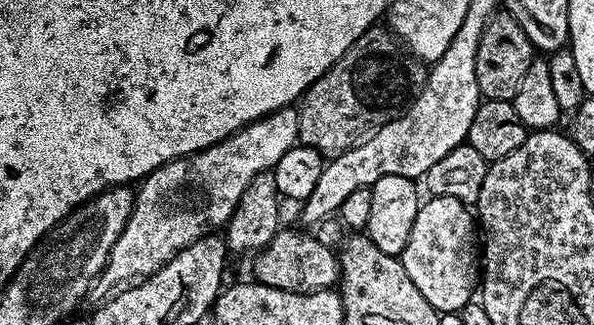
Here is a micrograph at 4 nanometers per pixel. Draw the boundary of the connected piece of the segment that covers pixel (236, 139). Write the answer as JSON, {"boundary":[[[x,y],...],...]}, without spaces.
{"boundary":[[[294,107],[282,108],[280,112],[269,114],[265,118],[261,118],[257,122],[247,124],[241,130],[237,130],[229,138],[225,138],[221,142],[217,142],[213,146],[209,146],[200,152],[194,152],[191,156],[180,156],[177,160],[170,160],[165,166],[161,166],[157,170],[153,170],[149,175],[143,177],[138,185],[135,195],[135,205],[129,214],[129,222],[125,222],[125,230],[121,230],[121,234],[117,238],[117,242],[113,242],[113,250],[109,250],[109,258],[105,262],[103,272],[95,279],[91,286],[90,295],[96,296],[96,301],[102,302],[112,295],[116,290],[122,289],[124,286],[130,286],[136,282],[142,282],[147,277],[153,275],[161,266],[165,266],[165,262],[169,262],[181,250],[185,250],[193,242],[197,242],[202,236],[210,236],[216,230],[222,229],[227,221],[231,219],[235,213],[235,207],[241,202],[241,194],[245,194],[245,186],[249,186],[249,182],[253,182],[253,178],[257,178],[257,174],[269,172],[280,162],[281,158],[294,148],[299,139],[299,114]]]}

